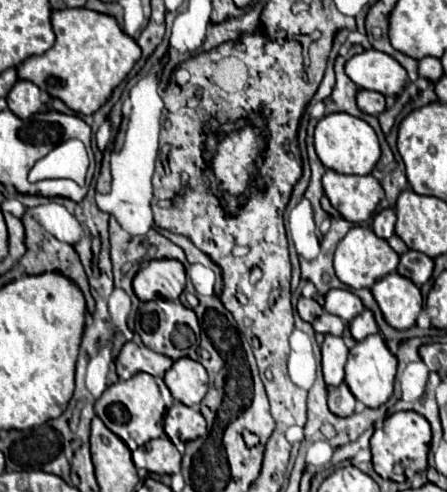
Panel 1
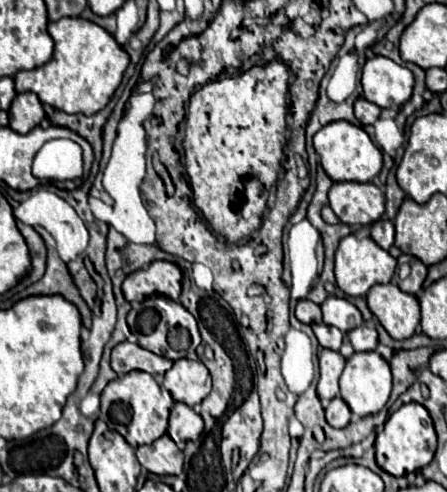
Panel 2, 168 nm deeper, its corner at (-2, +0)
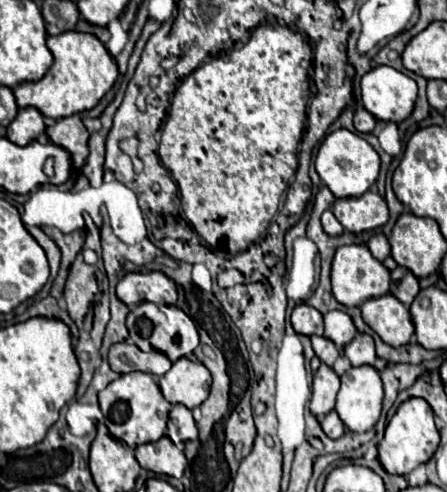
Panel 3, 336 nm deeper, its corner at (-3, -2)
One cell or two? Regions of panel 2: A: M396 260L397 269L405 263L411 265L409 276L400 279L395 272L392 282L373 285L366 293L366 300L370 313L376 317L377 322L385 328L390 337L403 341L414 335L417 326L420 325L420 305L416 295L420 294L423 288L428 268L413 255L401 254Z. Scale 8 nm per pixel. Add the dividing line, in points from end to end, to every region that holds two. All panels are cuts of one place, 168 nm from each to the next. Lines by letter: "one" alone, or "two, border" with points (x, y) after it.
A: two, border (392, 282), (405, 292), (415, 296)

